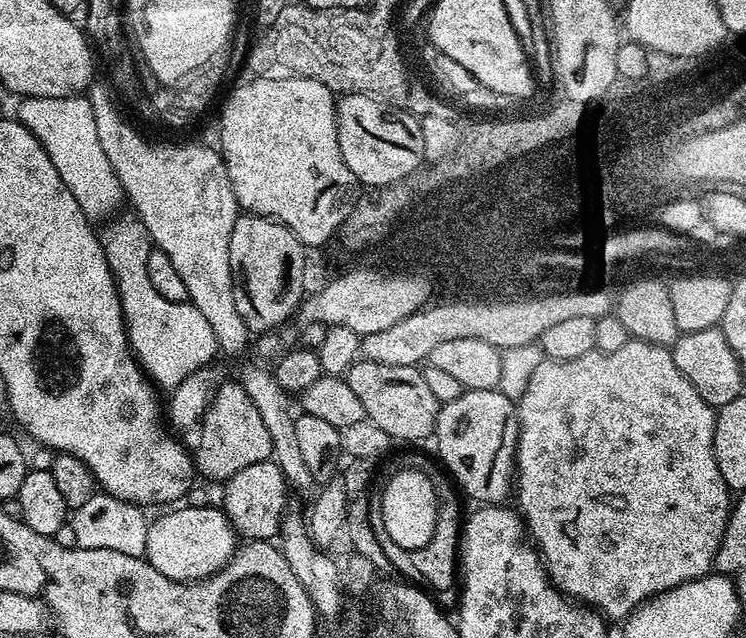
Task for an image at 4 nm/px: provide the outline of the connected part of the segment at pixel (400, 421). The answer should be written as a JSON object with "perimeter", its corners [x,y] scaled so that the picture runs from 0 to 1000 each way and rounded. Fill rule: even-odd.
{"perimeter":[[[484,561],[466,578],[464,594],[469,611],[484,627],[492,660],[515,674],[527,691],[568,690],[583,679],[591,633],[582,624],[576,605],[571,605],[562,575],[513,572]]]}

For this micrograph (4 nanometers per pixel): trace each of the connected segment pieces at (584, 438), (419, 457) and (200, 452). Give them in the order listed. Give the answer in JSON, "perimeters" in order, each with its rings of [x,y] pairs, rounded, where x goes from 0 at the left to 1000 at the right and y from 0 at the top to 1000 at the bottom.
{"perimeters":[[[[843,530],[839,542],[822,552],[795,549],[780,555],[780,561],[725,563],[716,586],[710,586],[710,599],[705,599],[705,611],[697,619],[692,635],[692,647],[697,679],[692,694],[689,790],[744,922],[768,942],[803,959],[816,973],[831,975],[873,934],[887,931],[903,918],[914,918],[938,903],[948,903],[956,895],[979,801],[979,766],[957,718],[961,641],[941,630],[941,618],[936,618],[936,611],[925,605],[920,586],[914,586],[914,580],[903,574],[903,561],[891,541]]],[[[542,708],[536,715],[538,723],[535,726],[548,734],[558,734],[562,740],[568,740],[571,749],[576,749],[576,762],[582,762],[582,774],[584,776],[584,823],[582,824],[582,837],[576,837],[576,850],[571,850],[568,859],[551,867],[550,878],[552,878],[554,893],[575,915],[575,918],[572,917],[575,923],[586,922],[587,926],[595,928],[610,909],[611,914],[614,909],[614,867],[619,845],[618,779],[609,763],[607,754],[591,738],[586,723],[578,713],[575,715],[567,715],[563,708]]],[[[296,600],[284,629],[273,646],[273,657],[265,666],[268,697],[260,702],[263,738],[279,752],[303,755],[319,737],[330,737],[330,730],[340,730],[340,724],[351,724],[365,713],[362,679],[357,674],[357,661],[351,661],[351,649],[346,649],[346,636],[335,630],[326,602]]]]}

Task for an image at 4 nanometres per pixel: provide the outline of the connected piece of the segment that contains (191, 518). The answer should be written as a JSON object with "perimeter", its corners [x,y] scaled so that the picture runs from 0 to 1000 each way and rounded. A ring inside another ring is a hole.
{"perimeter":[[[247,793],[232,795],[229,799],[221,801],[225,803],[221,806],[221,809],[214,809],[210,812],[210,815],[205,813],[202,820],[200,820],[198,835],[196,837],[196,859],[193,871],[206,887],[206,893],[212,893],[212,900],[223,900],[223,906],[228,906],[229,909],[251,909],[253,912],[259,909],[273,909],[276,908],[276,904],[284,903],[288,897],[292,895],[294,890],[300,890],[303,887],[303,881],[306,879],[306,876],[310,875],[314,867],[316,867],[316,861],[319,857],[319,842],[316,839],[316,834],[311,828],[310,818],[306,817],[306,809],[294,795],[290,796],[241,796],[241,795]]]}

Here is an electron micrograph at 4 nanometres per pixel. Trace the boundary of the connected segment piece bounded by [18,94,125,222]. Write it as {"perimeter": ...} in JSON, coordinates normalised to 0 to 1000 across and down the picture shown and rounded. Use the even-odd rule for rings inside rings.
{"perimeter":[[[117,149],[90,150],[88,154],[51,154],[34,150],[25,158],[24,187],[51,216],[51,223],[62,235],[67,254],[72,254],[72,266],[78,266],[78,279],[88,285],[94,304],[99,304],[99,317],[110,323],[110,329],[125,348],[139,348],[151,337],[149,334],[165,318],[166,299],[153,266],[131,223],[130,199],[126,197],[126,174],[122,171]]]}

